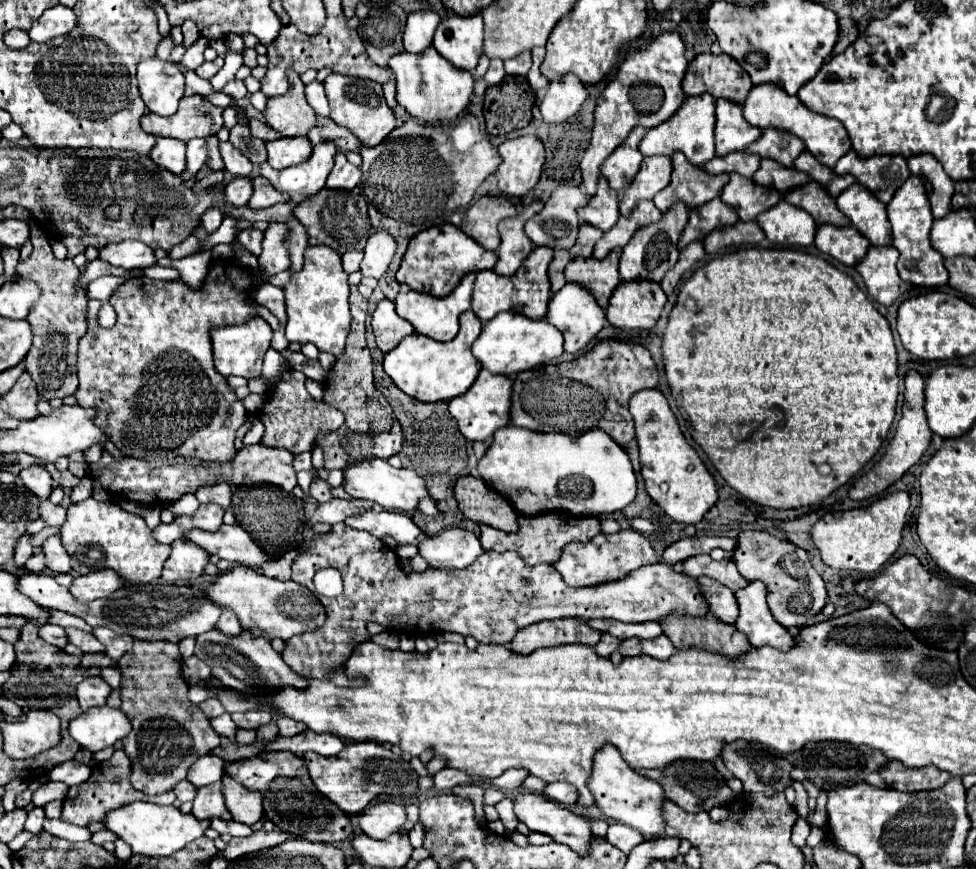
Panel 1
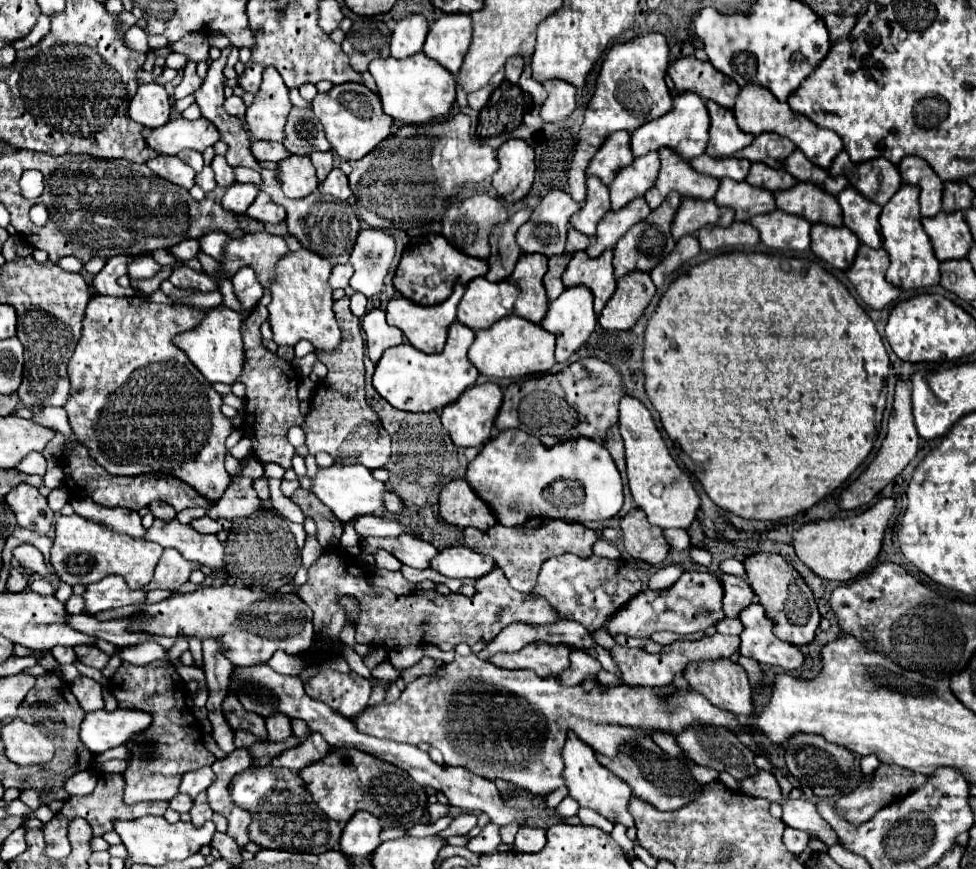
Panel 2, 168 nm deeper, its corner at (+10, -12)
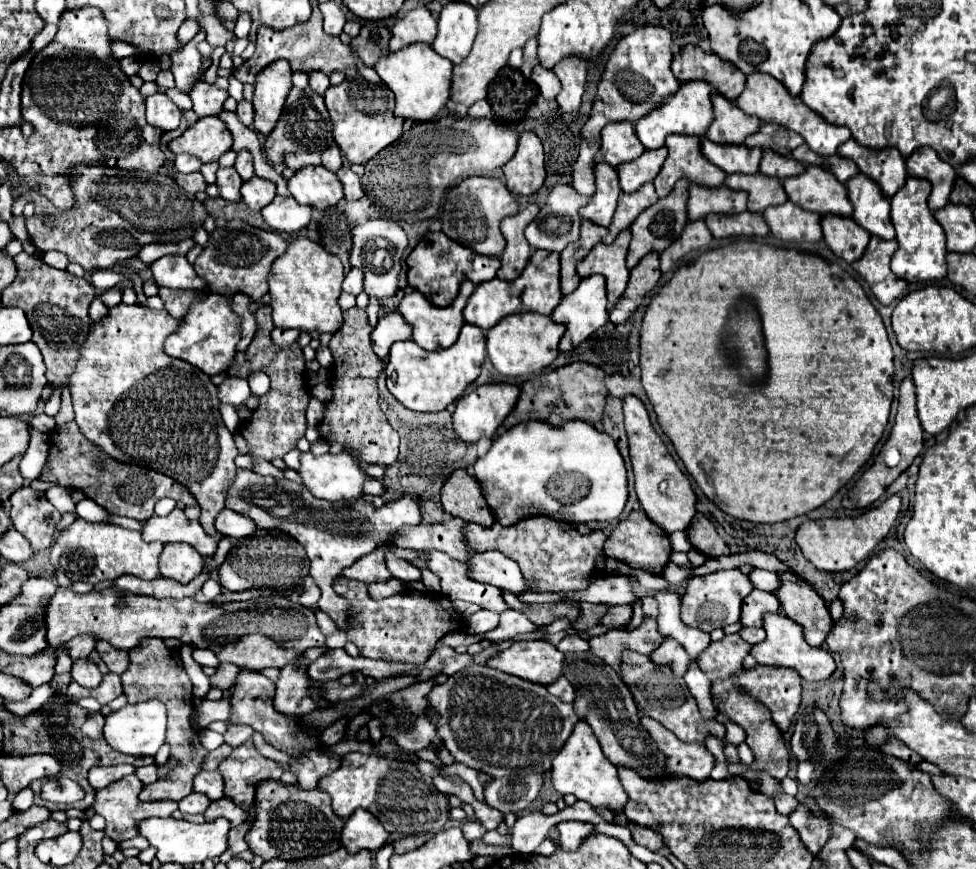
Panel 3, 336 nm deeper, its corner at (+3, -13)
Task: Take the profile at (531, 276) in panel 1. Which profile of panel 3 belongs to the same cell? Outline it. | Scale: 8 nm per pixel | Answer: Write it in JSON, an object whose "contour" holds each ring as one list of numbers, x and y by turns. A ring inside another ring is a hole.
{"contour":[[535,250,527,268,521,272,521,276,513,282,505,282,499,278,493,278,489,282,477,284,475,292,469,296,467,306,463,310,465,322,475,324,481,330,493,328,501,318,517,312,539,312,539,314,551,314,555,306,561,302,561,286,559,286,559,254,549,250]]}

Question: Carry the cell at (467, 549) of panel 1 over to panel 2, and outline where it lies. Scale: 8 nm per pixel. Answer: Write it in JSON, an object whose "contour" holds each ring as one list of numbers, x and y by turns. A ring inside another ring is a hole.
{"contour":[[444,547,430,561,430,569,452,579,478,579,494,569,494,561,468,547]]}

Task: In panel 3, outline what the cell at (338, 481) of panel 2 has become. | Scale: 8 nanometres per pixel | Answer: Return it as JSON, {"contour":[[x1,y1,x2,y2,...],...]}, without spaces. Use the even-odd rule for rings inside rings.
{"contour":[[301,452,299,454,299,476,305,484,305,488,315,496,315,498,325,498,331,502,339,502,339,500,353,500,363,496,361,488,363,482,369,478,363,468,359,464,353,462,353,458,347,452,341,454,323,454,323,456,313,456,311,452]]}

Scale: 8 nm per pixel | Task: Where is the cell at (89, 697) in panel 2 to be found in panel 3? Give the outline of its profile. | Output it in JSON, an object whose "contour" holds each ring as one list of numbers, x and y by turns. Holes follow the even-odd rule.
{"contour":[[89,658,75,660,73,668,71,668,71,676,77,684,81,684,85,688,97,688,101,684,101,672,99,672,97,664,91,662]]}

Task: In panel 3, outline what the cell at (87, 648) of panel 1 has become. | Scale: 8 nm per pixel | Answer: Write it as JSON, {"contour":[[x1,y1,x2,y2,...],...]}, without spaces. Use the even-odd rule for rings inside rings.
{"contour":[[101,640,101,642,97,642,97,652,101,654,103,662,109,666,111,672,123,674,127,670,127,666,129,666,129,654,125,650,117,650,111,644,107,644,105,640]]}

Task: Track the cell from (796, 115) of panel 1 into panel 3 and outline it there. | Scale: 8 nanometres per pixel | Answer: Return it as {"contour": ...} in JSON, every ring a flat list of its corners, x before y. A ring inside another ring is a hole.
{"contour":[[751,74,747,76,747,86,741,92,741,96,737,98,737,106,745,112,745,114,753,114,757,116,761,122,777,122,783,126,789,126,791,130,795,130,797,134,801,134,805,138,805,142,809,144,809,148,821,156,831,156,837,152,837,148,851,138,849,128,845,126,833,126,829,124,825,118,821,118,817,112,813,112,811,108,807,108,799,96,791,96,789,90,773,80,773,76,769,74]]}

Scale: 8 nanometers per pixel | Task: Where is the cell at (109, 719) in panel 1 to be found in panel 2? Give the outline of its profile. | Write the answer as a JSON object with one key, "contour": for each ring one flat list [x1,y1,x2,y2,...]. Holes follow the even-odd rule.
{"contour":[[104,709,88,713,80,725,80,741,92,753,98,755,106,749,122,745,132,733,150,725,152,717,136,709,116,709,106,713]]}

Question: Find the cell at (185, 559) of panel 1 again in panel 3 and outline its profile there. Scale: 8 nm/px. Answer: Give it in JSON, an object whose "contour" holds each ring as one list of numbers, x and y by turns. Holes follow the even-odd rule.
{"contour":[[179,542,165,544,159,558,161,576,171,576,181,584,189,584,195,576,199,576,203,566,205,560,199,556,199,552,193,546]]}

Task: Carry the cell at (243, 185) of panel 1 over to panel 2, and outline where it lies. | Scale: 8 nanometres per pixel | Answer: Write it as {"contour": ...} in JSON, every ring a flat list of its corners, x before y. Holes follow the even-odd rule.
{"contour":[[234,183,226,189,224,197,222,197,222,207,226,211,234,211,236,215,244,215,246,209,250,207,250,203,256,199,258,189,254,185,242,185,242,183]]}

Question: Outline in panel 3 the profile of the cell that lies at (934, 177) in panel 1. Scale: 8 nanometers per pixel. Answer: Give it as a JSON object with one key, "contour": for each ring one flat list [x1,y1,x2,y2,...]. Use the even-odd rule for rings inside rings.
{"contour":[[929,146,917,148,911,156,905,158,905,168,907,168,909,176,925,178,931,182,933,190,929,194,927,204,933,212,943,208,949,202,949,194,953,190,957,172,953,170,951,164,941,160,933,148,929,148]]}

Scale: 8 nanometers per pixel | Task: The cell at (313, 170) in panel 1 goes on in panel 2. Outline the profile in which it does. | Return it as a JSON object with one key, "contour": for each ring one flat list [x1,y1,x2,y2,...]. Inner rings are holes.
{"contour":[[328,151,328,153,312,153,310,155,310,159,312,159,312,163,314,163,314,167,316,167,316,177,318,177,318,181,322,181,322,179,326,179,326,175,330,173,330,169,334,167,332,165,332,153]]}

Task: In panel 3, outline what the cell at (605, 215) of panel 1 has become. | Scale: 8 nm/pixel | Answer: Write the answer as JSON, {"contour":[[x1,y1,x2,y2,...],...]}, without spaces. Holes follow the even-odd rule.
{"contour":[[599,162,595,164,595,178,597,178,597,192,591,196,587,206,581,208,581,216,601,226,609,226,617,198,621,194,617,170,611,164]]}

